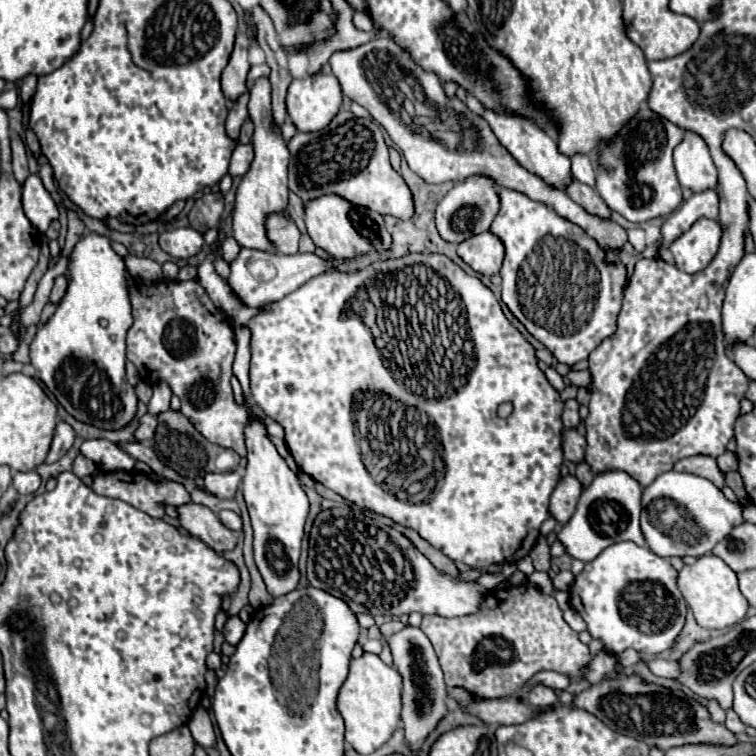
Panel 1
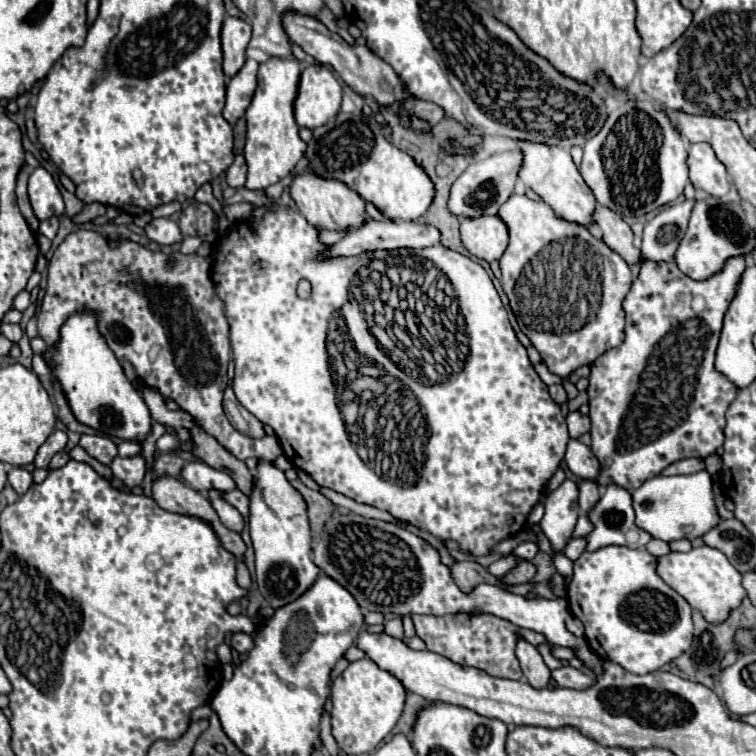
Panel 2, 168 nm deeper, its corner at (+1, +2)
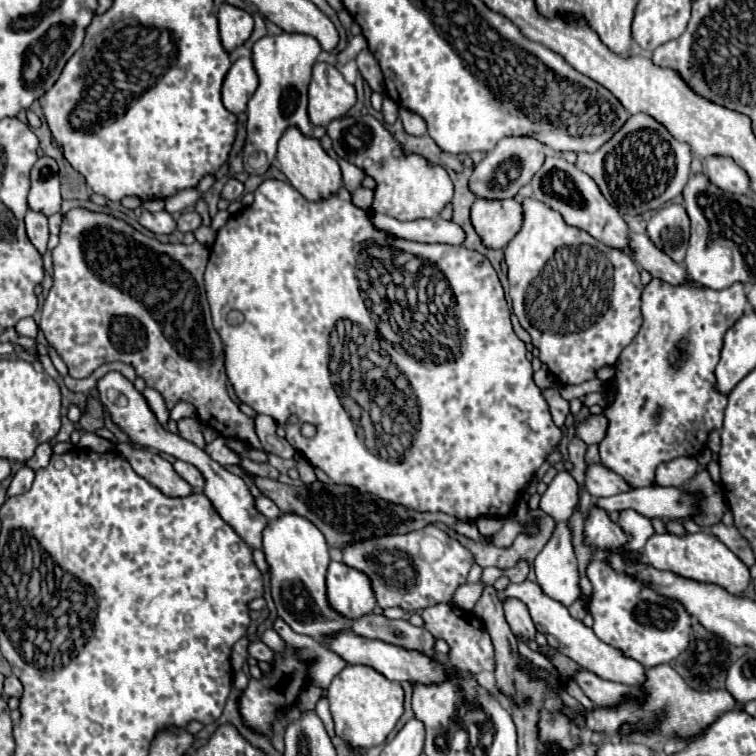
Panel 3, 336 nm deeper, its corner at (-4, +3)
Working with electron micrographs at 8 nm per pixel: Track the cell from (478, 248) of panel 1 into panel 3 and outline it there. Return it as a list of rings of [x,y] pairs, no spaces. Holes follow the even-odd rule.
[[[481,200],[471,208],[471,222],[483,244],[489,248],[505,248],[523,224],[523,208],[513,200]]]

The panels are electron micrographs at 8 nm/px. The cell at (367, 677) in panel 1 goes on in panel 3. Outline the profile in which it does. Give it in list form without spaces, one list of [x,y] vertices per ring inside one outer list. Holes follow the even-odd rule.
[[[345,666],[327,690],[335,734],[353,750],[367,750],[385,742],[403,714],[403,688],[369,666]]]

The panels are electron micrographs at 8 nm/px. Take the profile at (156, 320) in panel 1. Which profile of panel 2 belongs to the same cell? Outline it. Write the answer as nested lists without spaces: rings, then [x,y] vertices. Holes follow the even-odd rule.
[[[78,229],[74,233],[70,233],[64,243],[54,251],[52,259],[50,259],[50,265],[48,265],[48,285],[46,285],[46,297],[42,301],[42,309],[40,309],[40,315],[38,315],[38,335],[48,343],[48,345],[54,345],[58,341],[58,329],[62,327],[62,323],[74,313],[74,311],[82,311],[82,309],[88,309],[88,311],[96,311],[98,313],[98,327],[102,331],[102,335],[106,337],[110,349],[116,353],[118,361],[130,361],[138,373],[138,377],[152,389],[158,389],[164,397],[170,397],[174,399],[180,409],[184,409],[186,413],[192,415],[192,419],[196,421],[198,427],[202,427],[208,435],[212,435],[218,443],[222,443],[234,457],[238,459],[248,459],[248,457],[260,457],[260,459],[266,459],[266,461],[274,461],[276,457],[282,455],[282,447],[278,443],[278,439],[274,435],[264,435],[264,437],[248,437],[248,435],[242,435],[240,431],[236,431],[230,421],[226,419],[224,415],[224,409],[222,409],[222,395],[224,395],[224,389],[228,385],[228,361],[230,361],[230,341],[228,341],[228,319],[224,317],[224,303],[220,301],[220,297],[216,297],[216,291],[212,289],[212,277],[210,277],[210,263],[200,257],[200,255],[180,255],[180,253],[174,253],[176,257],[176,265],[172,269],[166,267],[166,259],[170,255],[164,255],[162,251],[154,253],[134,241],[122,241],[120,247],[112,249],[108,247],[104,235],[96,233],[96,231],[84,231],[84,229]]]

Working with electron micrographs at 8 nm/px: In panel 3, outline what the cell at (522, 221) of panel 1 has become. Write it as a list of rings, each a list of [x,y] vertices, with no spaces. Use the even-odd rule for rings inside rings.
[[[527,198],[521,204],[523,204],[523,214],[525,214],[523,226],[505,248],[505,260],[507,260],[507,266],[509,266],[509,286],[511,286],[509,296],[511,296],[511,302],[513,302],[513,312],[519,318],[519,324],[529,332],[533,346],[539,350],[539,360],[557,378],[557,382],[561,382],[561,384],[583,384],[583,382],[595,378],[599,368],[613,366],[617,362],[617,356],[623,352],[623,348],[633,340],[633,336],[641,328],[641,292],[643,292],[643,284],[641,284],[641,278],[639,278],[639,270],[637,270],[635,262],[627,254],[623,254],[621,250],[615,250],[615,248],[607,248],[599,240],[593,240],[587,232],[565,224],[565,220],[563,220],[563,216],[559,212],[551,210],[549,206],[541,204],[539,200]]]

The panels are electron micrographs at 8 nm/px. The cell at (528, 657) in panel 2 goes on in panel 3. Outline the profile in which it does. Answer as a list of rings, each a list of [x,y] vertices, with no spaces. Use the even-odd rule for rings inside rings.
[[[509,598],[503,600],[503,608],[505,608],[505,618],[515,634],[523,638],[535,638],[535,624],[529,616],[529,610],[525,608],[525,602]]]

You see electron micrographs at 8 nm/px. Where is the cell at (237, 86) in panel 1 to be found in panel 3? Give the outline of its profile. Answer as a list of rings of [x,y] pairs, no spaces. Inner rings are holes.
[[[221,4],[217,18],[219,18],[219,32],[225,50],[243,44],[253,32],[253,16],[237,6]]]

